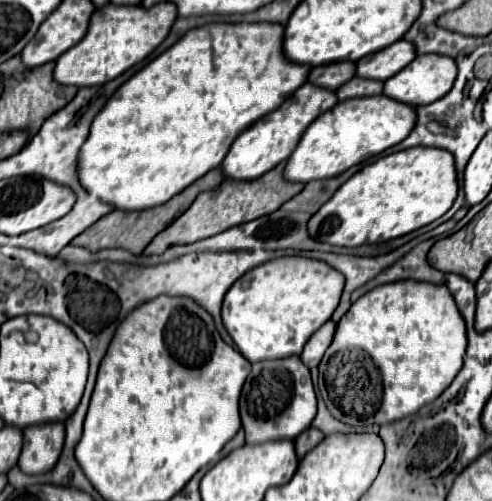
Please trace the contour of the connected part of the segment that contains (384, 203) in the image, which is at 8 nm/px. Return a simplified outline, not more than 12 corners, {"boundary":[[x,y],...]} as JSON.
{"boundary":[[415,146],[355,172],[309,220],[385,242],[457,198],[453,154]]}

